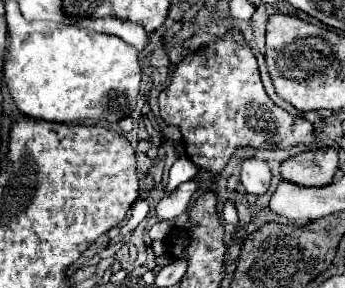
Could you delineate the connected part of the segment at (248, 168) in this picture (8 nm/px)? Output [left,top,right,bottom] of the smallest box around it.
[241,158,273,196]

